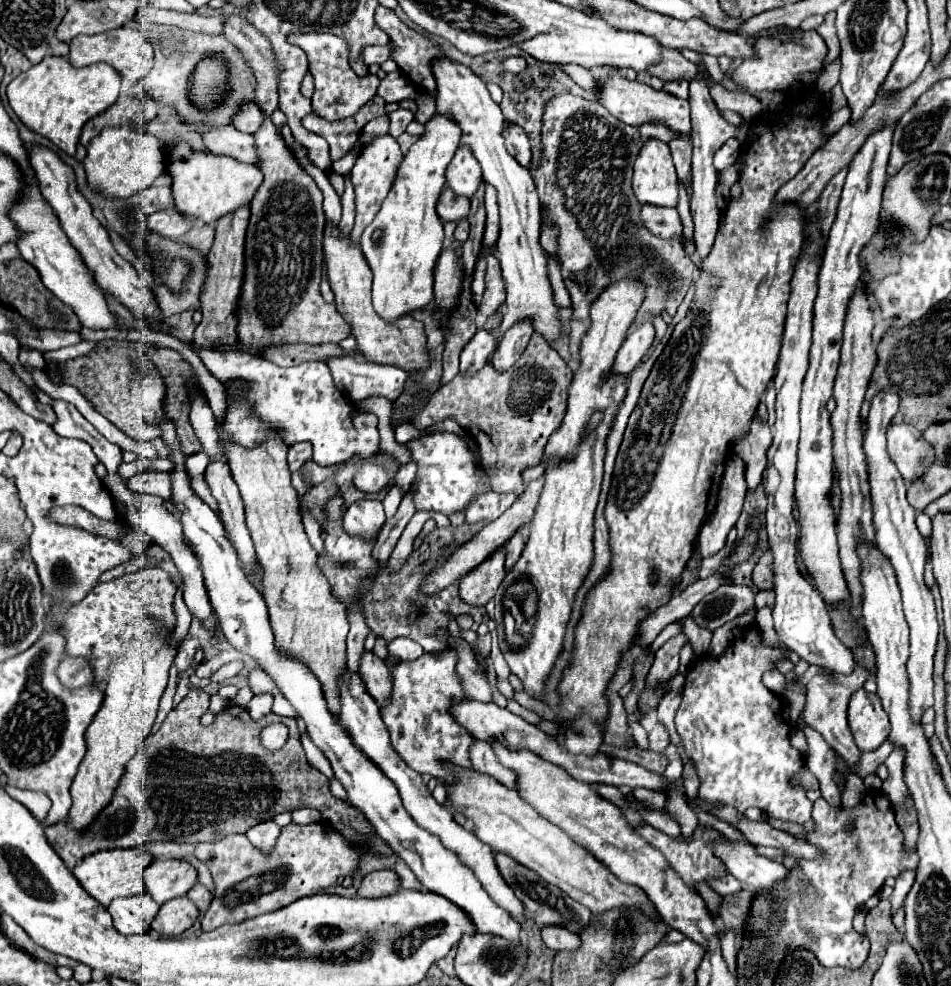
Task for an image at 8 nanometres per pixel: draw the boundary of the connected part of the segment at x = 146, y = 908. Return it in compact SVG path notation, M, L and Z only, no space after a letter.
M148 894L132 896L132 898L116 898L108 906L108 912L112 914L114 920L114 928L126 936L146 934L158 910L160 906L152 902Z

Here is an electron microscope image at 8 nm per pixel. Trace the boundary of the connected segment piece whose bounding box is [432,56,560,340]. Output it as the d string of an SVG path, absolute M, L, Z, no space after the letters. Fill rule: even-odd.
M436 58L432 62L432 74L438 84L436 96L436 112L452 114L452 118L462 128L460 144L472 148L476 160L482 166L484 182L492 184L498 190L498 206L500 206L500 238L496 242L498 260L502 264L502 276L506 282L506 306L500 330L506 332L516 320L532 318L534 330L540 332L546 340L554 340L560 334L558 308L552 300L552 288L546 278L546 252L540 246L540 202L536 194L534 180L528 170L520 166L504 146L504 138L500 136L504 126L504 116L500 106L490 98L490 92L484 80L472 72L472 68L452 60L452 58Z

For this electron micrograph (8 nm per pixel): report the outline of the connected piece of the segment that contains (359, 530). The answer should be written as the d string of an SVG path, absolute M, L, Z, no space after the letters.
M380 500L354 502L342 520L344 530L350 536L362 538L362 540L374 540L376 534L382 530L384 522L386 522L386 516Z

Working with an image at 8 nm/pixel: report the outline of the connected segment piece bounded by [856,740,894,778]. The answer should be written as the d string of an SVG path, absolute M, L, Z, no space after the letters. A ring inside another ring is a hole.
M886 740L878 750L862 754L860 770L856 770L856 772L858 772L862 778L864 778L868 772L874 772L874 770L876 770L876 766L878 766L878 764L882 764L882 762L888 758L888 754L892 752L892 748L894 748L894 744L892 744L890 740Z

